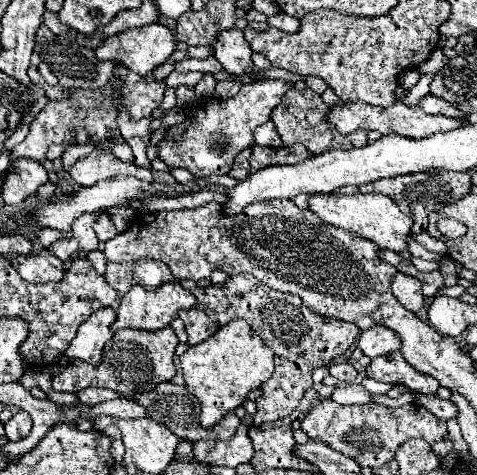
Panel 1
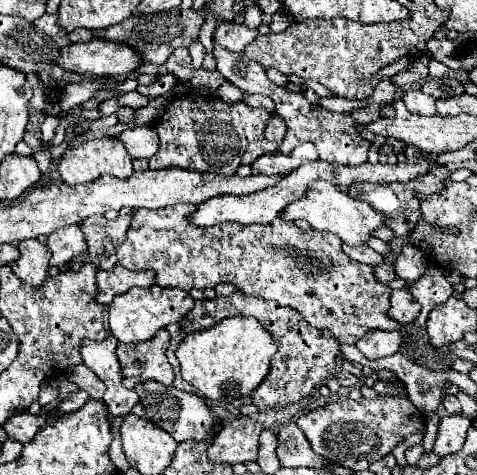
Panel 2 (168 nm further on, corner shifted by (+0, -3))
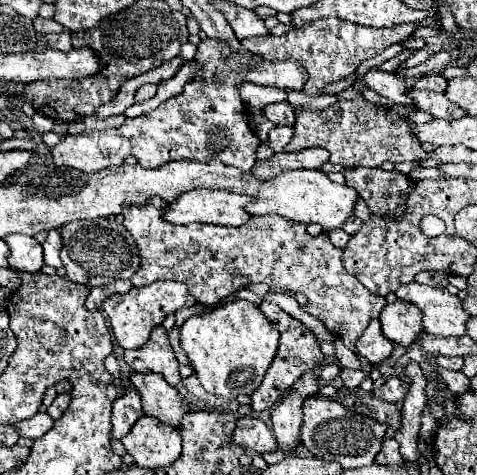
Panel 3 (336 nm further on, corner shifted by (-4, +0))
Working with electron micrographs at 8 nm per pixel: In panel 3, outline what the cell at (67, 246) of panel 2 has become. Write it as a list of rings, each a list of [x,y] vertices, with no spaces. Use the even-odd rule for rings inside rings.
[[[52,229],[48,239],[42,243],[44,247],[44,261],[46,265],[58,269],[62,267],[62,261],[60,261],[60,251],[62,251],[62,233],[60,229]]]

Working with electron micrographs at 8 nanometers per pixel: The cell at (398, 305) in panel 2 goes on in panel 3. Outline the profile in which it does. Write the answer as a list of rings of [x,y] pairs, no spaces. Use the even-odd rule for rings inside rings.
[[[398,299],[382,309],[380,323],[382,323],[382,333],[388,339],[408,347],[410,343],[414,343],[416,335],[422,329],[422,313],[414,303]]]

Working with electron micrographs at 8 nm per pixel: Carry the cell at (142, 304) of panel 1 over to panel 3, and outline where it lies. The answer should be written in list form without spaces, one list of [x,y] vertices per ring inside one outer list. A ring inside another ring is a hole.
[[[156,281],[148,287],[132,287],[124,295],[108,297],[102,303],[102,311],[110,319],[110,327],[112,327],[112,333],[116,337],[118,345],[124,349],[136,349],[148,341],[150,331],[156,325],[162,325],[162,321],[168,313],[174,313],[182,307],[192,307],[194,303],[196,303],[196,299],[188,293],[186,285],[180,285],[178,281]]]

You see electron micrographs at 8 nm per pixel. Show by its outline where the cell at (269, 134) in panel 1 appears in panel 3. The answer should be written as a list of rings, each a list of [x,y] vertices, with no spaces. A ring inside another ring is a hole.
[[[288,101],[282,103],[272,103],[264,107],[264,115],[274,123],[274,125],[294,125],[294,109],[290,107]]]

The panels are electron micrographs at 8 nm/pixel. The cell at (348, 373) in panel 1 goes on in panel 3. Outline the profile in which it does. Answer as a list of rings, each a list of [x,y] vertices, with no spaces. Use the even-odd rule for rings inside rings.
[[[342,369],[340,371],[340,377],[342,377],[342,383],[344,383],[344,387],[358,387],[364,379],[366,379],[366,375],[362,373],[362,371],[354,371],[354,369]]]

